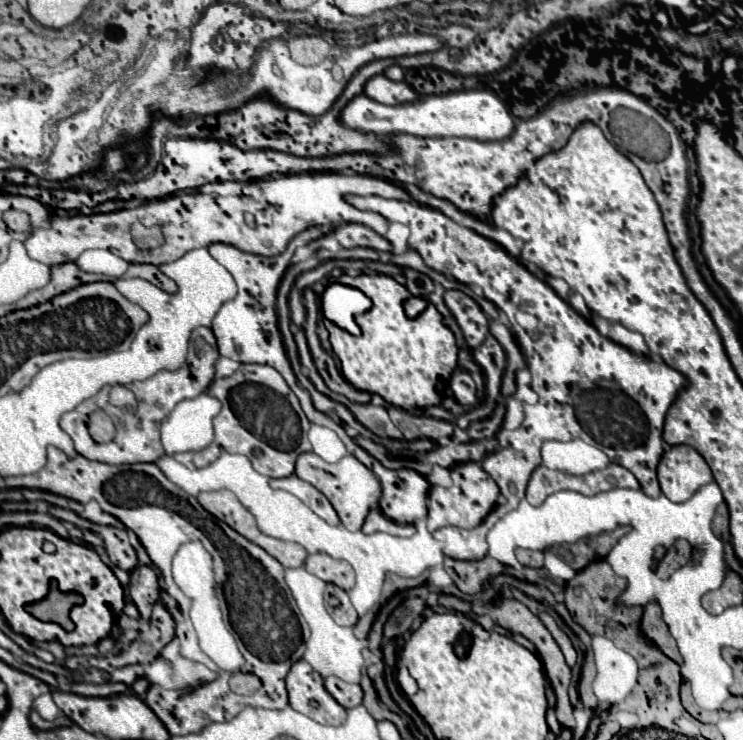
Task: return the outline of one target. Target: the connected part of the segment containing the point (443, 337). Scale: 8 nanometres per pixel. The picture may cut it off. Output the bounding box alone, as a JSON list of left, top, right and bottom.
[324,275,458,411]

